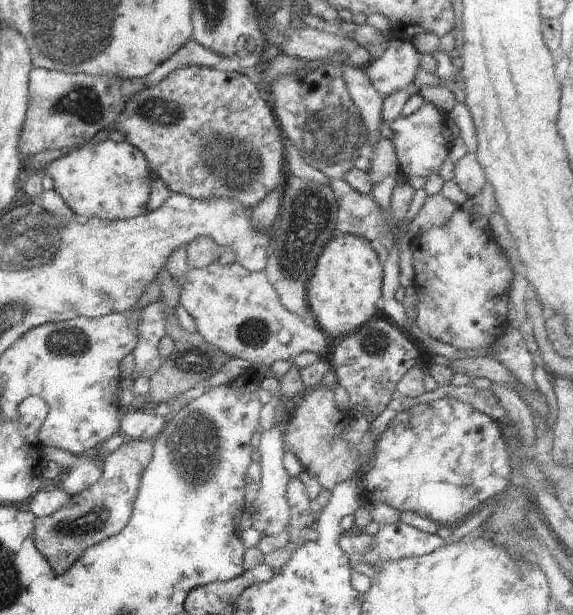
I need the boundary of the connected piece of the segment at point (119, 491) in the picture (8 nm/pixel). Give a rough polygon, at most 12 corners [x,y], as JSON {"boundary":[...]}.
{"boundary":[[150,440],[103,452],[99,481],[34,521],[55,575],[129,523]]}

